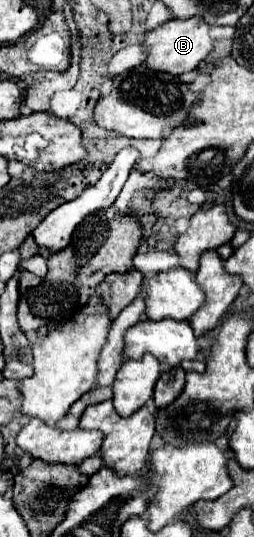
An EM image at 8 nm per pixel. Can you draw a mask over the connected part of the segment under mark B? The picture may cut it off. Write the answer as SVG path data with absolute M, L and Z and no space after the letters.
M187 18L187 20L169 20L155 30L147 32L143 38L143 44L149 46L145 64L155 72L167 72L173 76L181 76L185 72L191 72L207 58L207 54L213 50L213 42L209 36L209 24L203 22L203 18Z

